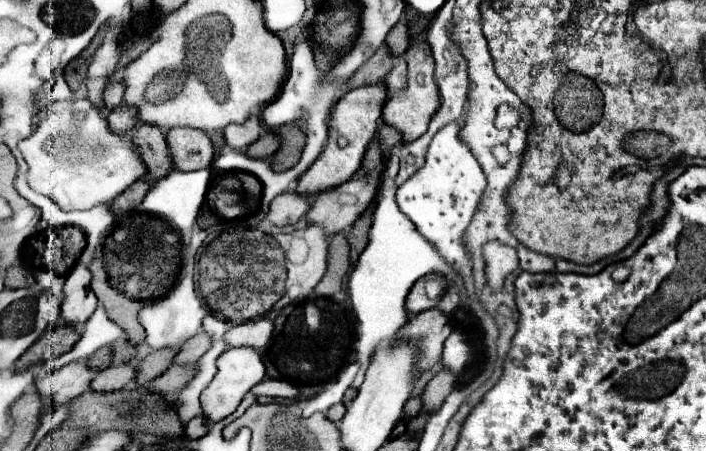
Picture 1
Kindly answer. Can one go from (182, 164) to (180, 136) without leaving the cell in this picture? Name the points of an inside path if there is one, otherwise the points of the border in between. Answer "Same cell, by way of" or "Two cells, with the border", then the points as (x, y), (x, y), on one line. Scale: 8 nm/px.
Same cell, by way of (179, 150)

